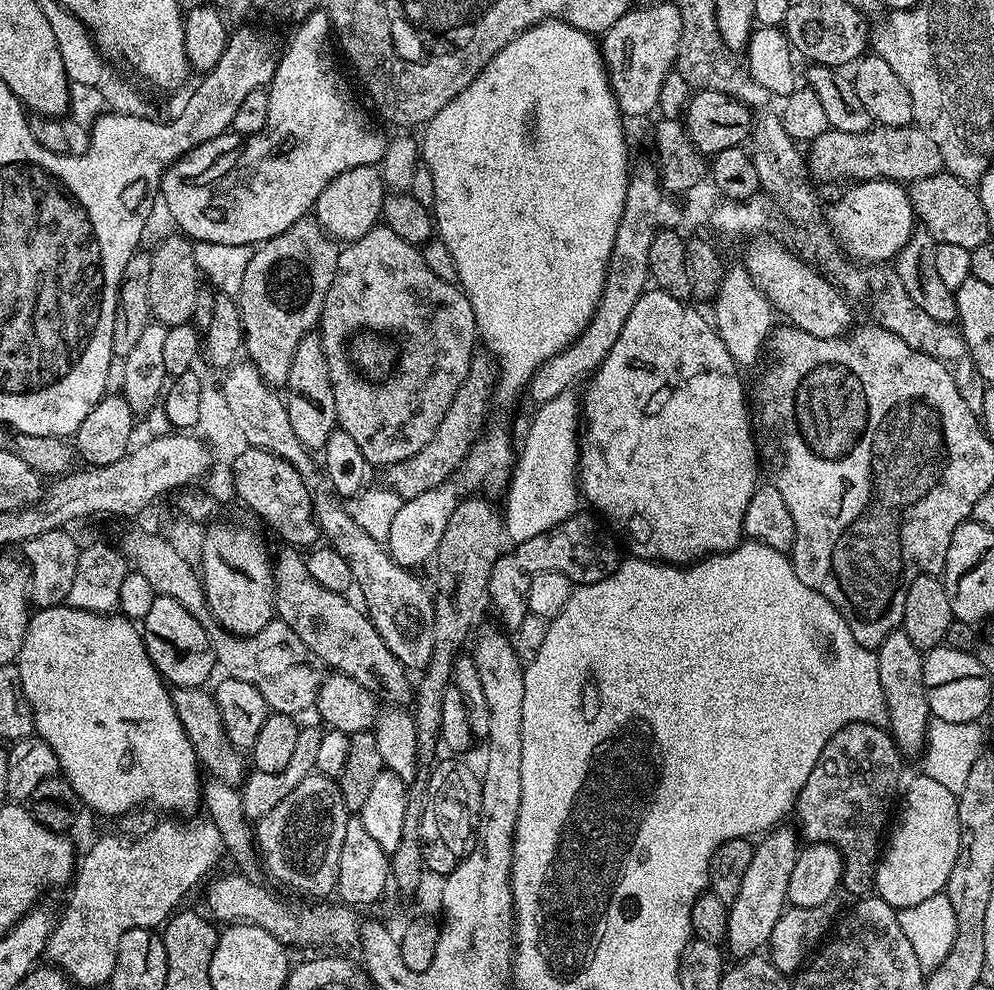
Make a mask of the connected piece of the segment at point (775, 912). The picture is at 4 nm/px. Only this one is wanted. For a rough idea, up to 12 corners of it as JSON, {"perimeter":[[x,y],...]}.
{"perimeter":[[777,826],[753,847],[726,948],[759,953],[788,904],[802,840]]}

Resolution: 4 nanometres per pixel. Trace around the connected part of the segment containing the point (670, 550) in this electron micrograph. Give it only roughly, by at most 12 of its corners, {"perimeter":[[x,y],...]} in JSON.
{"perimeter":[[649,287],[582,392],[578,488],[633,557],[737,548],[741,369]]}

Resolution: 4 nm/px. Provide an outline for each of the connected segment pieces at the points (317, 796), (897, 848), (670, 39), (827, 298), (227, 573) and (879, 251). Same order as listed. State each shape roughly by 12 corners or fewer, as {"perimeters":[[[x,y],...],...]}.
{"perimeters":[[[333,777],[302,778],[255,821],[263,871],[331,897],[349,815]],[[917,774],[876,866],[891,908],[945,891],[957,793]],[[674,2],[633,7],[602,36],[625,117],[655,113],[676,67]],[[768,234],[744,254],[754,286],[791,327],[843,336],[853,305]],[[215,524],[198,560],[220,627],[253,636],[276,610],[270,548]],[[862,180],[826,212],[853,261],[891,261],[918,224],[907,187]]]}

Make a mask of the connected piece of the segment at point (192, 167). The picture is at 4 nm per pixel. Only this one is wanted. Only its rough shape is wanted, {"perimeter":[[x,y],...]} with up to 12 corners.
{"perimeter":[[327,11],[295,25],[251,136],[164,171],[193,242],[259,246],[389,137]]}

